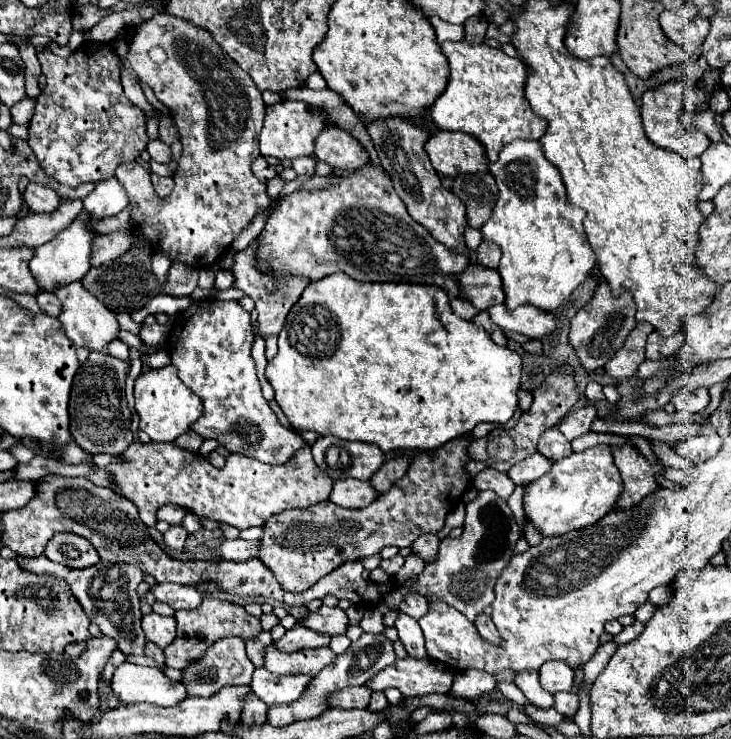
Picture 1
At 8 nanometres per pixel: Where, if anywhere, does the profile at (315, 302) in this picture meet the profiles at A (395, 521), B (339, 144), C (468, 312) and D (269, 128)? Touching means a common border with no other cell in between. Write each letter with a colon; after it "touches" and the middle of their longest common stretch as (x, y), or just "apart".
A: touches (444, 443)
B: apart
C: touches (454, 312)
D: apart

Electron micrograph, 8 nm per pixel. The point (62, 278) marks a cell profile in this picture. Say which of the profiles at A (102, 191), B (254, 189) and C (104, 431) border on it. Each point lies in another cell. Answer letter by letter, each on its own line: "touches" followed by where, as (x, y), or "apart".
A: touches (88, 215)
B: touches (91, 251)
C: apart

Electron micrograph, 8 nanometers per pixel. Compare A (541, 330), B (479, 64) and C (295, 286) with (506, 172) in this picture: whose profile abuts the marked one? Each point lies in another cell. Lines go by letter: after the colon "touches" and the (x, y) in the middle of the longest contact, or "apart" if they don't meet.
A: touches (528, 304)
B: touches (511, 142)
C: apart

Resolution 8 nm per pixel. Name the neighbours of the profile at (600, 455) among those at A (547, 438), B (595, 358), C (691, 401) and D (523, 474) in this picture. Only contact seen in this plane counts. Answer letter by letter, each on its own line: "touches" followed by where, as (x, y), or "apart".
A: touches (562, 458)
B: apart
C: apart
D: touches (542, 475)

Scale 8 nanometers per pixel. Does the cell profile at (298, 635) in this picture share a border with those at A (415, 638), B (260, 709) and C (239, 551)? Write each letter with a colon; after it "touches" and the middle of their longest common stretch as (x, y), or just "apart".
A: apart
B: apart
C: apart

